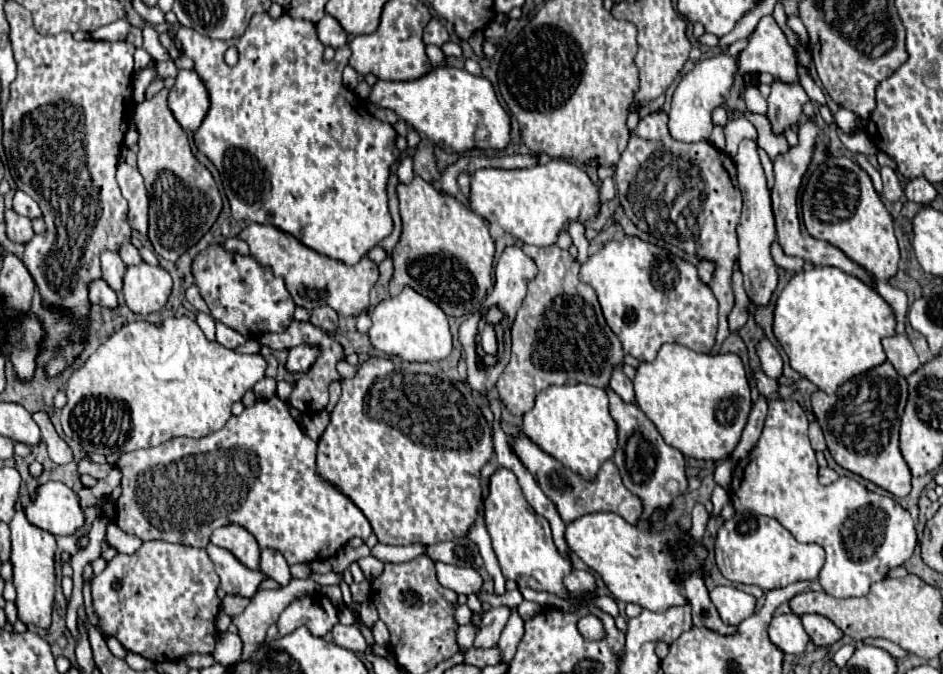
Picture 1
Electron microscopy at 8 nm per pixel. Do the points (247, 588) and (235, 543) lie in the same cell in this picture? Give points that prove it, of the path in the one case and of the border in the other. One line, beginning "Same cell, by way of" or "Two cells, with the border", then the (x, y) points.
Two cells, with the border (210, 543), (231, 552), (247, 568), (251, 568), (251, 570), (259, 569)

